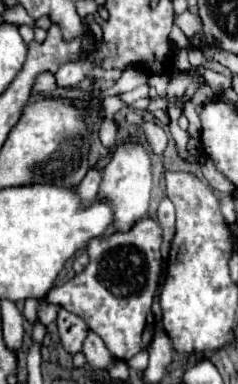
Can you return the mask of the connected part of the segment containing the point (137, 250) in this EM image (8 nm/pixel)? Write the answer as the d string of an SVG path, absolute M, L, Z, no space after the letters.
M149 218L139 220L137 226L129 232L115 232L111 236L93 238L87 246L87 254L91 258L89 266L81 274L65 282L63 286L53 288L49 298L43 299L43 302L63 306L65 310L83 318L85 324L103 338L107 350L117 360L133 358L133 354L145 350L151 344L155 334L155 318L151 314L151 302L153 302L153 294L157 290L157 280L161 274L161 240L163 240L161 226Z

